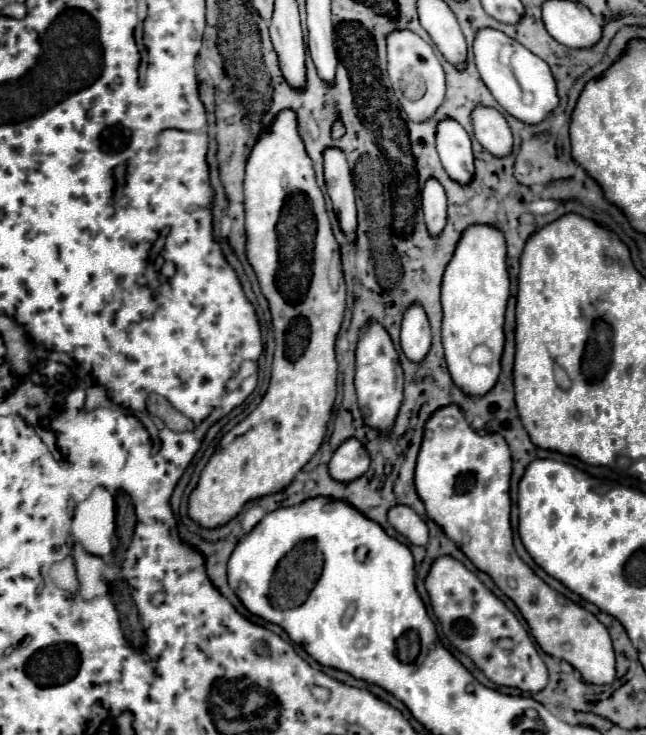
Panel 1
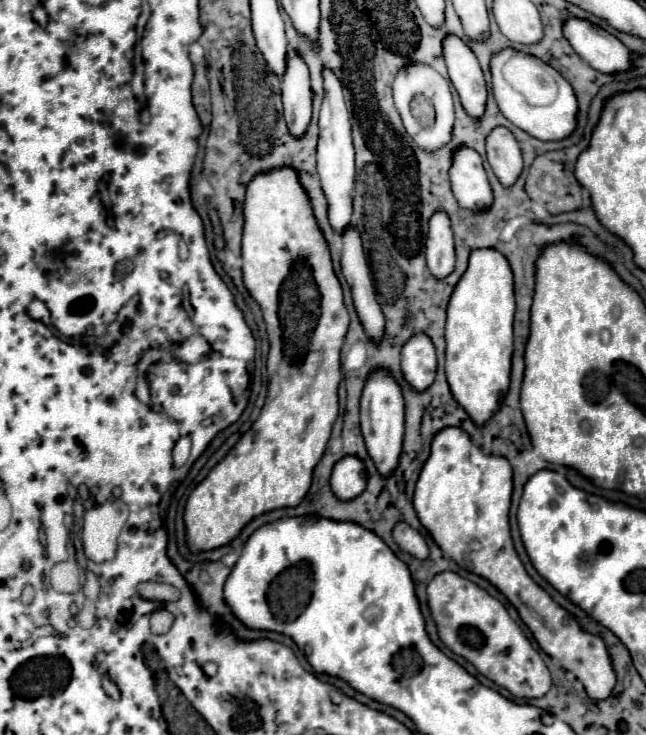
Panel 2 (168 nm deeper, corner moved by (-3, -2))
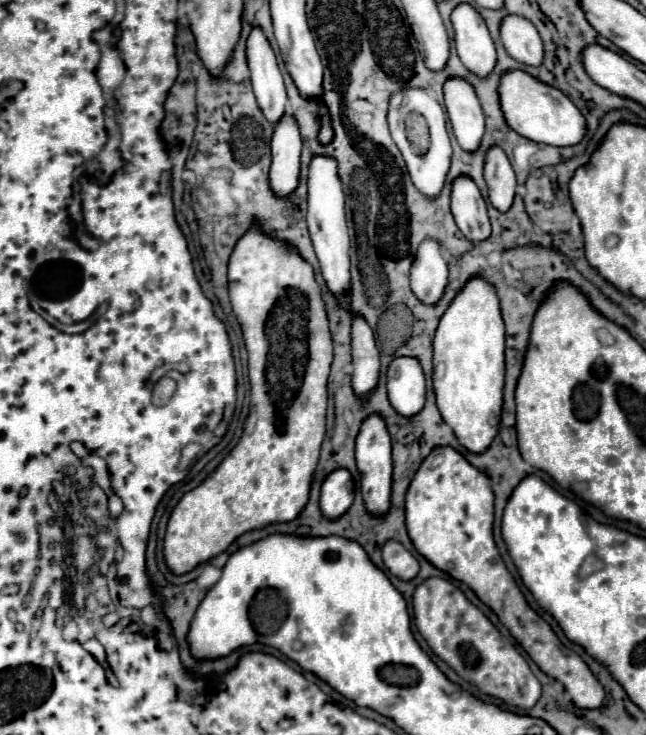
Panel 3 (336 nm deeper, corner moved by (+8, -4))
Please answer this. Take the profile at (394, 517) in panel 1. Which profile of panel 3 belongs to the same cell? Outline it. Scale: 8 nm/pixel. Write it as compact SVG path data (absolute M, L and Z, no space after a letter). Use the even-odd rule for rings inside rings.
M388 541L384 545L382 561L388 571L402 581L412 581L418 575L418 561L396 541Z

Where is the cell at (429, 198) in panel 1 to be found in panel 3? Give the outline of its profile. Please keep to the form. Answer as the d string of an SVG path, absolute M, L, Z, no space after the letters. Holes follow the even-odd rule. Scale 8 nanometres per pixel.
M426 239L420 243L410 271L410 287L418 301L436 305L444 295L448 283L448 265L436 241Z

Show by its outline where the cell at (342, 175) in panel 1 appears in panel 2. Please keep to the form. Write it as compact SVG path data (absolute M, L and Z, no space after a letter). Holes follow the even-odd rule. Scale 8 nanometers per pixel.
M349 225L347 229L343 229L341 241L343 241L341 271L353 291L355 309L359 313L359 319L361 319L365 331L369 333L371 339L377 341L383 335L385 319L383 319L379 303L375 301L371 271L369 271L369 263L363 253L363 243L361 243L361 235L359 235L357 227Z

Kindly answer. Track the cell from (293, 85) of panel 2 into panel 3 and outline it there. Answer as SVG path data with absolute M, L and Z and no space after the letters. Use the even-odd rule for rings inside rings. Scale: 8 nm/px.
M284 115L284 119L274 127L272 165L268 175L270 189L278 199L288 199L298 187L300 149L302 139L296 121L290 115Z

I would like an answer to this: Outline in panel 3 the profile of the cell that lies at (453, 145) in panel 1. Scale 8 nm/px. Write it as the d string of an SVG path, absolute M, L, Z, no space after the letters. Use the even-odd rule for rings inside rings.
M468 177L456 179L452 187L452 215L460 233L470 243L480 243L490 237L490 219L486 213L486 203L478 187Z

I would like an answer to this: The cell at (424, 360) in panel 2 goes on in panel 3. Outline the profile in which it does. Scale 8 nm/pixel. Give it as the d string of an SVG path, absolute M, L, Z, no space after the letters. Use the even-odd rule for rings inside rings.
M398 357L388 367L388 399L398 415L414 417L424 407L424 373L416 359Z

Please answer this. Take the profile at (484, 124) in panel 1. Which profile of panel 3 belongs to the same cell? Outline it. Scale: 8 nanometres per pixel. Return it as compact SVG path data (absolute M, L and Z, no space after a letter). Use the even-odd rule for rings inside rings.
M492 147L492 151L488 151L484 177L486 177L486 183L488 183L492 205L498 211L506 213L514 203L516 175L512 171L508 157L504 155L504 151L500 151L500 147Z

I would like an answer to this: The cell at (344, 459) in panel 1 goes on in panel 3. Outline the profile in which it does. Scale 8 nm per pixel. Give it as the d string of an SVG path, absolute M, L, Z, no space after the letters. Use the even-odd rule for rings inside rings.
M344 469L332 471L328 479L322 483L320 491L320 511L326 519L336 521L348 507L352 505L354 499L354 485L352 485L352 475Z

